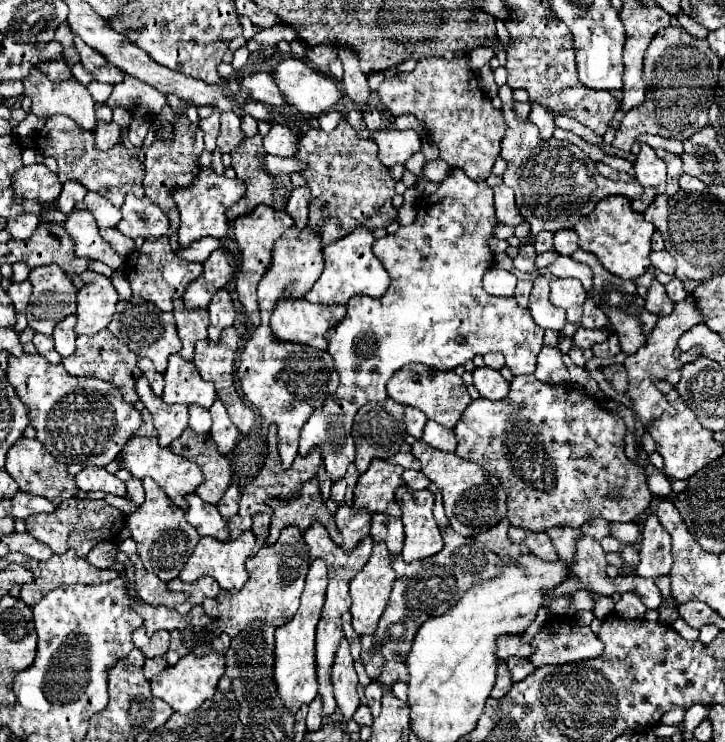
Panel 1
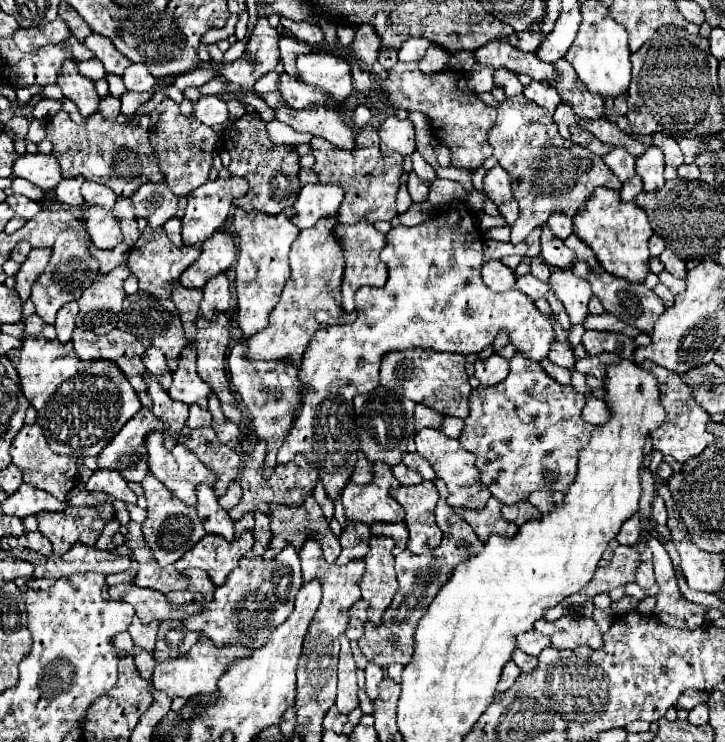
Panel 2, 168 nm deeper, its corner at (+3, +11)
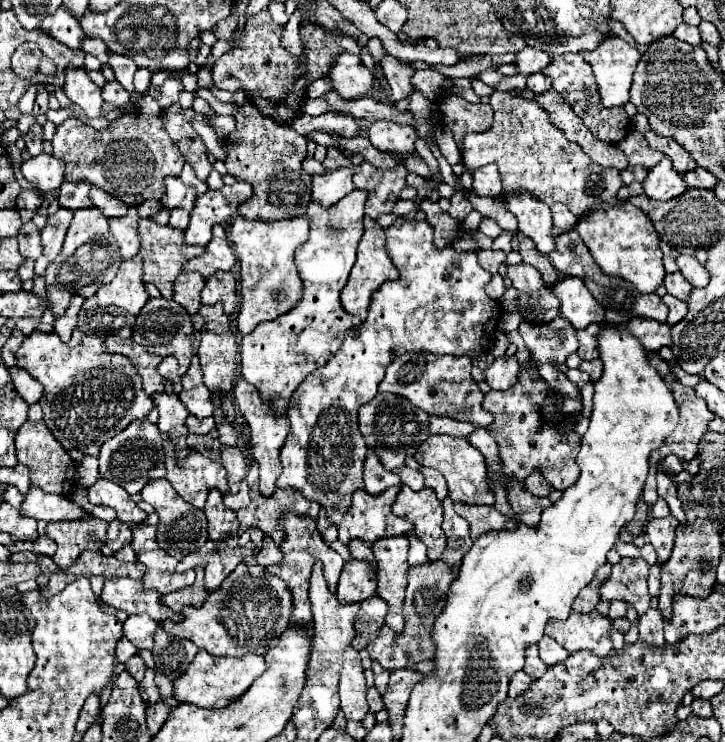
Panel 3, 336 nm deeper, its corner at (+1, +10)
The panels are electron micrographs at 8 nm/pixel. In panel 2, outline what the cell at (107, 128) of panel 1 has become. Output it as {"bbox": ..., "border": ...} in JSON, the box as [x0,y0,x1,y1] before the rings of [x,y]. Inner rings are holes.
{"bbox":[98,95,120,121],"border":[[[108,95],[106,99],[102,99],[102,101],[100,101],[98,113],[100,113],[106,121],[116,121],[116,117],[120,115],[120,101],[118,101],[118,99],[114,99],[112,95]]]}

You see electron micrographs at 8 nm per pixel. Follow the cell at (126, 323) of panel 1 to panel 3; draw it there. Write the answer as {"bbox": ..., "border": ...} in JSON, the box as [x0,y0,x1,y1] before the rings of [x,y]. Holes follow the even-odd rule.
{"bbox":[132,298,200,376],"border":[[[152,298],[144,306],[144,310],[140,312],[140,318],[136,318],[136,328],[134,328],[132,340],[136,344],[142,344],[150,354],[158,354],[162,358],[164,356],[174,356],[180,362],[178,372],[182,376],[190,366],[190,358],[198,350],[200,332],[194,330],[190,314],[180,304],[176,304],[174,300],[166,300],[166,298]]]}

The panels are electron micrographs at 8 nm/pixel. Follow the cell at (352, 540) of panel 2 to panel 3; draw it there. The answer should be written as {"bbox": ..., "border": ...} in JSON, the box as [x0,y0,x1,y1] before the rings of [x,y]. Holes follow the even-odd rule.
{"bbox":[338,560,376,604],"border":[[[350,560],[344,564],[338,582],[338,602],[340,604],[360,604],[376,594],[376,576],[370,566],[360,560]]]}

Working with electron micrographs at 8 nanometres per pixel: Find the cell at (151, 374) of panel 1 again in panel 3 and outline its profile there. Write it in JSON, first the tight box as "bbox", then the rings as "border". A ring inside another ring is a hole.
{"bbox":[158,356,178,378],"border":[[[172,356],[164,358],[162,364],[158,366],[158,372],[160,372],[164,378],[172,378],[172,376],[176,374],[176,370],[178,370],[178,360],[172,358]]]}

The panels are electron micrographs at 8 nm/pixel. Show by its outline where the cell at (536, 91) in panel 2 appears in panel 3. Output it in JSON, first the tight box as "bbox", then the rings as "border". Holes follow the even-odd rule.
{"bbox":[526,72,552,94],"border":[[[538,72],[538,74],[530,74],[530,76],[528,76],[526,86],[528,86],[534,94],[540,94],[540,92],[552,88],[552,80],[550,80],[548,76],[544,76],[542,72]]]}

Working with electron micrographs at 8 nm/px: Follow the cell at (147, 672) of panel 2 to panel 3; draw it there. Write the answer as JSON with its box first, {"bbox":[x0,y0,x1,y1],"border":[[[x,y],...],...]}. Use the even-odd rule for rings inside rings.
{"bbox":[124,656,146,682],"border":[[[132,656],[124,666],[126,666],[126,670],[134,676],[134,680],[136,680],[136,682],[142,682],[144,672],[146,672],[146,666],[144,666],[144,662],[142,662],[142,658],[140,658],[140,656]]]}

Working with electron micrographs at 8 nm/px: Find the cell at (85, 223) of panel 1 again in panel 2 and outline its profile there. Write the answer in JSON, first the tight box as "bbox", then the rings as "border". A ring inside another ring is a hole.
{"bbox":[84,205,122,249],"border":[[[90,205],[86,209],[84,223],[92,243],[98,249],[114,249],[118,243],[122,243],[122,231],[112,211],[104,211],[96,205]]]}

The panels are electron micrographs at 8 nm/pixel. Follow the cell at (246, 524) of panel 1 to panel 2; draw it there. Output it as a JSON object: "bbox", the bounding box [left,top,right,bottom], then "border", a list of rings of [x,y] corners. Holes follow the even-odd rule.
{"bbox":[234,513,254,537],"border":[[[246,513],[242,519],[238,519],[234,523],[234,529],[236,529],[236,537],[242,535],[242,531],[252,531],[254,529],[254,517],[252,517],[252,513]]]}

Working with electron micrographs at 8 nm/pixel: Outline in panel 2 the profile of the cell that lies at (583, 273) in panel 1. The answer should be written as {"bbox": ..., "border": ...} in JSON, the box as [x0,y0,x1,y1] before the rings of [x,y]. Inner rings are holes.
{"bbox":[542,225,574,269],"border":[[[542,225],[542,259],[560,269],[568,269],[574,263],[574,251],[564,245],[564,241],[558,241],[554,233],[550,233],[548,225]]]}

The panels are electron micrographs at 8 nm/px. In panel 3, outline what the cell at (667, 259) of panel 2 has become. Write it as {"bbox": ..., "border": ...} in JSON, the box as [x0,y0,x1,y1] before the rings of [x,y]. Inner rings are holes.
{"bbox":[676,256,708,288],"border":[[[678,256],[676,258],[682,276],[694,286],[694,288],[706,288],[708,286],[708,272],[706,268],[694,258],[694,256]]]}

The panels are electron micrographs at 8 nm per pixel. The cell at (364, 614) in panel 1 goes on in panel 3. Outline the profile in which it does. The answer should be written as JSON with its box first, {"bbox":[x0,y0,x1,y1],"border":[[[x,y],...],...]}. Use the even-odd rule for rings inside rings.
{"bbox":[372,538,408,632],"border":[[[382,538],[372,546],[372,552],[378,560],[378,596],[388,602],[390,614],[386,616],[386,624],[396,632],[404,630],[402,604],[408,586],[408,538]]]}

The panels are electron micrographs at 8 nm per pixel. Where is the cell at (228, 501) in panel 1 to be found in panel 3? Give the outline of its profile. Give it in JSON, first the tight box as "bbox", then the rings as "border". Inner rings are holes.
{"bbox":[224,482,250,512],"border":[[[246,482],[240,484],[240,490],[238,490],[236,494],[226,494],[226,496],[224,496],[224,504],[226,504],[230,510],[234,510],[234,512],[242,510],[248,502],[250,502],[250,490],[248,490],[248,484],[246,484]]]}

